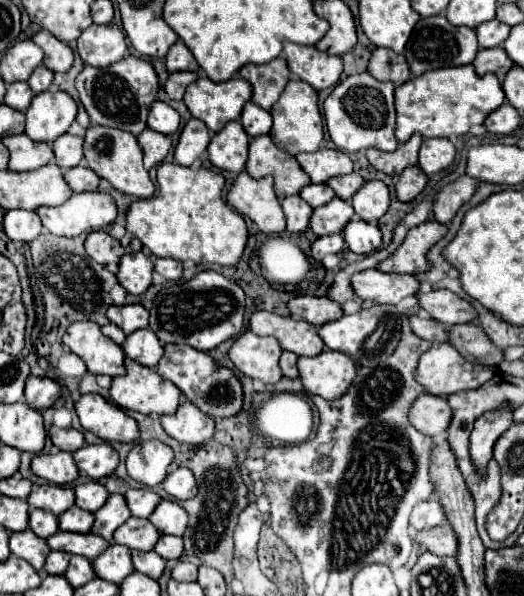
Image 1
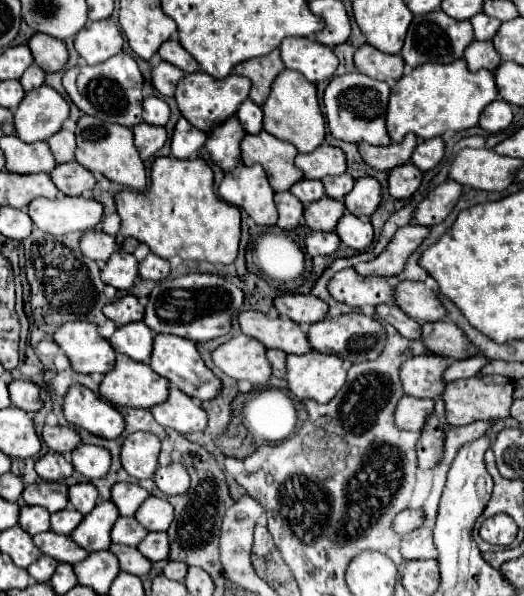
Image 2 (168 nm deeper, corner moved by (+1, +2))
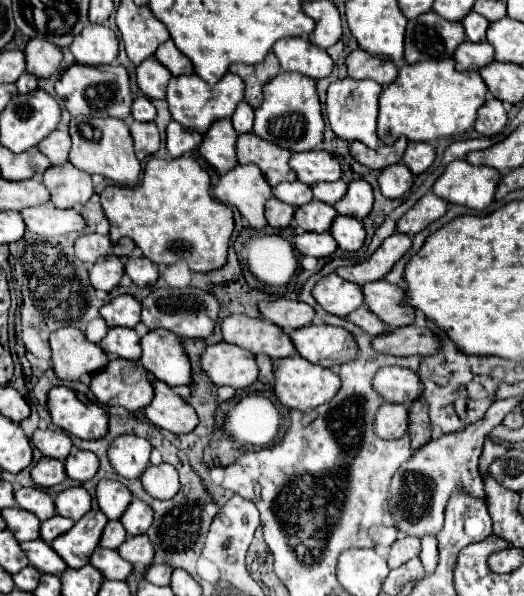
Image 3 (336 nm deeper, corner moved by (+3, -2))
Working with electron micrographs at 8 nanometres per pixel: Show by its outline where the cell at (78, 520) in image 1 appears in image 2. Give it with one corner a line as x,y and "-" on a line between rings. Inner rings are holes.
65,508
61,512
51,514
51,530
57,532
57,534
69,536
79,526
81,520
83,520
83,514
81,512
77,512
73,508

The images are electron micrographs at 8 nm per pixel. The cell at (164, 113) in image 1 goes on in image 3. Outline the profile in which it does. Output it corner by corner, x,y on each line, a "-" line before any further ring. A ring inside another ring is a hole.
139,96
133,102
131,116
133,116
133,120
139,120
139,122
153,122
157,118
157,108
151,104
149,98

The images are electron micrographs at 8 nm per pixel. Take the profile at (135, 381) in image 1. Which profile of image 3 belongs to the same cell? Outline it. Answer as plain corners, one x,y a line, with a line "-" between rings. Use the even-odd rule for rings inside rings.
111,358
111,362
93,376
91,392
103,406
123,406
129,412
143,410
155,396
153,382
147,374
147,370
141,366
141,362
131,362
123,358

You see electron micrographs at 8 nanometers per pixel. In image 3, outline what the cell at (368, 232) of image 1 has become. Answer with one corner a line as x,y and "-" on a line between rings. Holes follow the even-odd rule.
337,216
329,228
331,236
337,240
341,250
357,252
365,242
365,228
361,220
353,216

